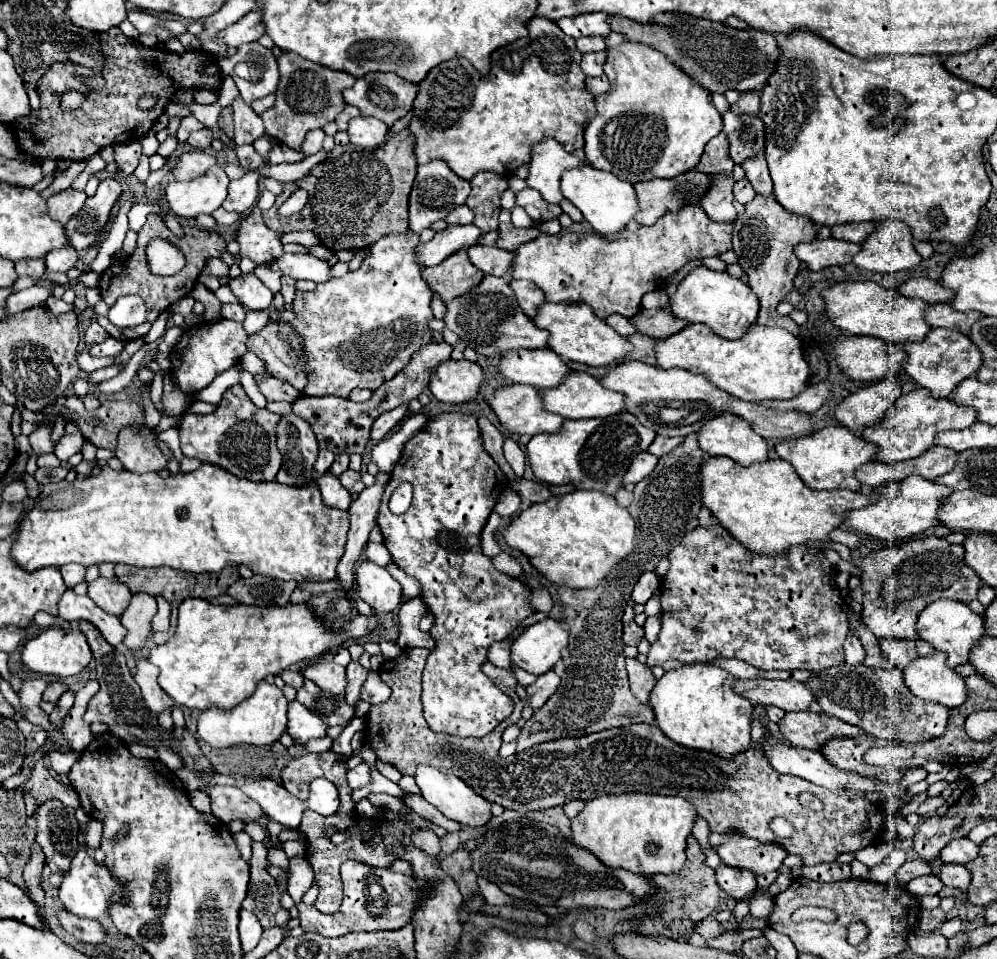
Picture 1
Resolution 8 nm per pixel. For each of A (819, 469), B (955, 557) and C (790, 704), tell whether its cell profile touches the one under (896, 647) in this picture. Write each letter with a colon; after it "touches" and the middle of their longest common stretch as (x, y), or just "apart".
A: apart
B: touches (898, 637)
C: apart

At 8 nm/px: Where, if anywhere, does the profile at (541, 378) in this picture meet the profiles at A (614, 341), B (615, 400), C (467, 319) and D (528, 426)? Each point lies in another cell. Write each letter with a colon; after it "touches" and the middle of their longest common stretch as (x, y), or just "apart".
A: touches (556, 353)
B: touches (555, 385)
C: touches (522, 348)
D: touches (524, 384)

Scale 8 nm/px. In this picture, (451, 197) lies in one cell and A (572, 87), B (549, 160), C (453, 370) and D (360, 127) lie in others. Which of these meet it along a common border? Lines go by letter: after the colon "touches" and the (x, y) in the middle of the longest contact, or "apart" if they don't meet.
A: touches (448, 168)
B: apart
C: apart
D: apart

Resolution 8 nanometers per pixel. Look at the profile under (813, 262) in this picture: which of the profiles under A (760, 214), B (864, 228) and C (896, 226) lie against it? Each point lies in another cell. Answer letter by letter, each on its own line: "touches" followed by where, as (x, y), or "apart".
A: touches (800, 243)
B: touches (846, 240)
C: touches (856, 253)

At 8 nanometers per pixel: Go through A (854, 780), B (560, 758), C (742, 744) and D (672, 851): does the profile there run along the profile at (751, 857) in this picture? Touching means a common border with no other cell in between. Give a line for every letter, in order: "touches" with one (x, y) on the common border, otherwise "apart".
A: apart
B: touches (758, 839)
C: apart
D: apart

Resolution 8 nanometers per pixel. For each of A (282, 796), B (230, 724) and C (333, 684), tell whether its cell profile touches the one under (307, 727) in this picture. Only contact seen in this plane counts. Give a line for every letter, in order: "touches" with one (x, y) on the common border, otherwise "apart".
A: apart
B: touches (286, 717)
C: apart

